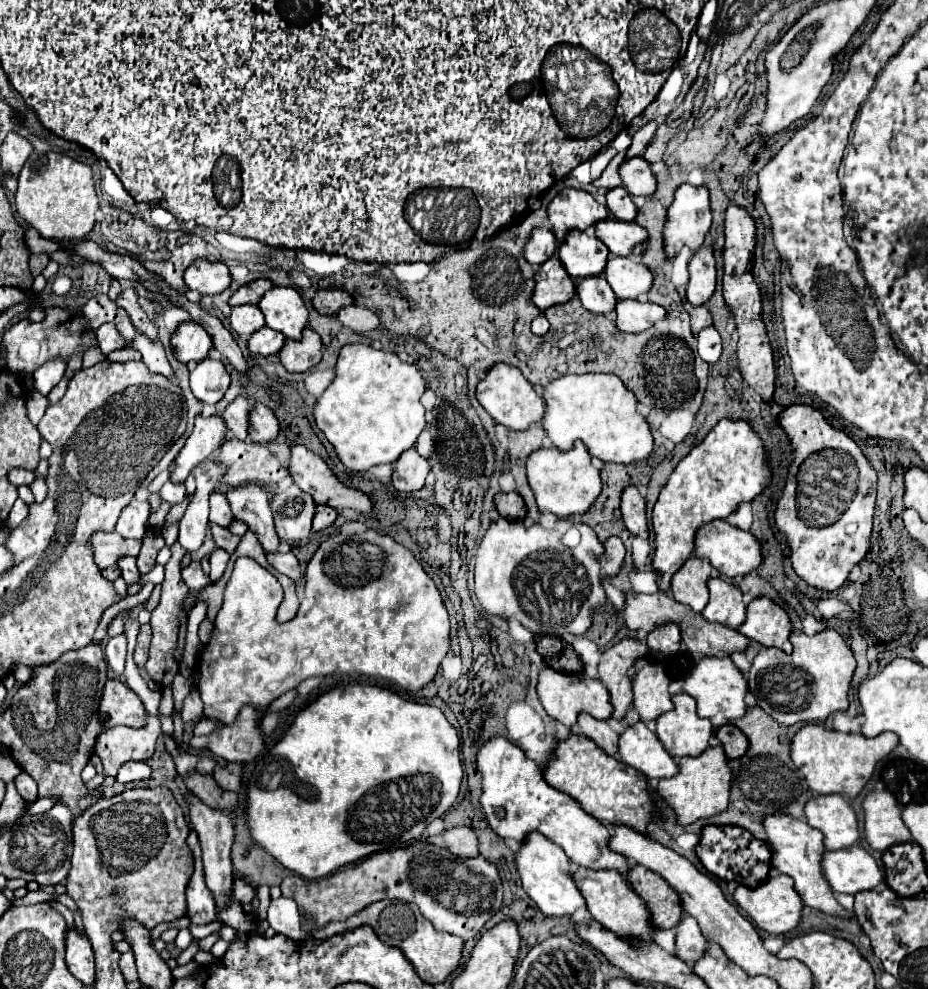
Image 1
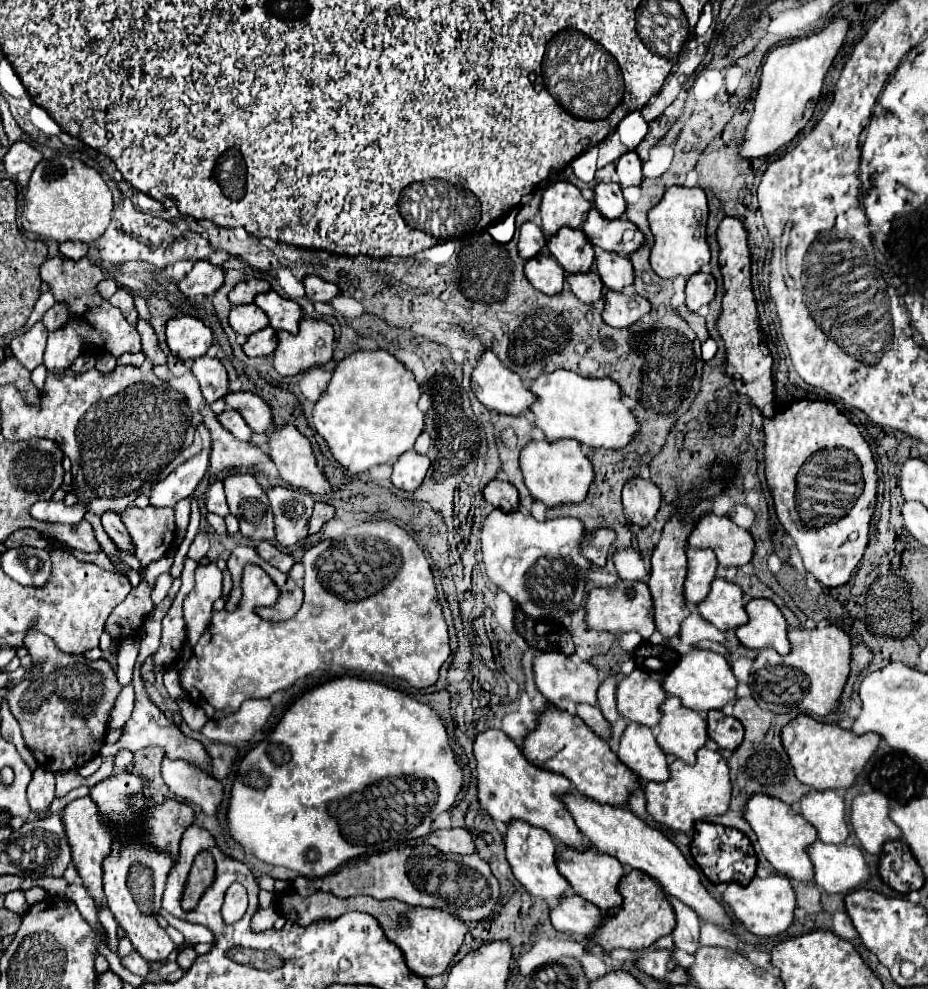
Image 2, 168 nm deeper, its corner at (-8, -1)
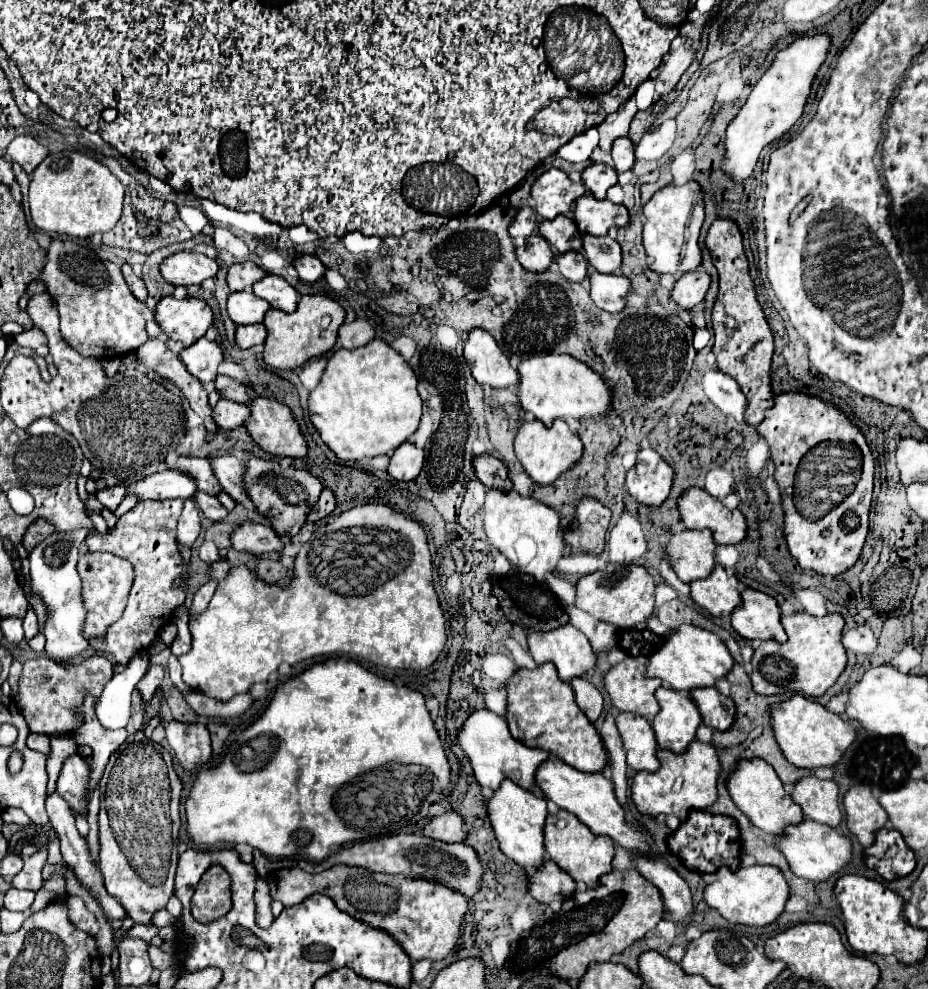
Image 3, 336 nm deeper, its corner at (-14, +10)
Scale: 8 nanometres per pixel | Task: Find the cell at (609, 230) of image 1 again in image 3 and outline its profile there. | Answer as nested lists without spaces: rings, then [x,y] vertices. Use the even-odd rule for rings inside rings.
[[[584,194],[576,200],[574,222],[580,232],[592,236],[606,236],[612,226],[626,228],[630,224],[628,208],[622,204],[612,204],[610,200],[596,200],[592,194]]]

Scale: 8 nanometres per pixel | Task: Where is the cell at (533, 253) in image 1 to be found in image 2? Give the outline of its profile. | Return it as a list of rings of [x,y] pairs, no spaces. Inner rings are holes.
[[[526,221],[520,227],[520,237],[518,237],[518,253],[522,255],[522,259],[530,259],[530,255],[538,255],[544,247],[546,247],[546,237],[542,235],[542,229],[532,221]]]

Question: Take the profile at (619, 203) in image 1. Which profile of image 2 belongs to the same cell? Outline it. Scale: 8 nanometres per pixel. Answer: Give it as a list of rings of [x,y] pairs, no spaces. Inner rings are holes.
[[[598,183],[594,185],[594,207],[606,219],[618,219],[626,211],[626,201],[618,183]]]

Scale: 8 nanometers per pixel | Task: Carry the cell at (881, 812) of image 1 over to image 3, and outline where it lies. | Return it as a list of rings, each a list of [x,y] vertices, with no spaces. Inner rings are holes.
[[[864,784],[852,786],[846,792],[844,810],[850,832],[858,836],[864,848],[872,846],[876,840],[876,832],[888,824],[888,814],[880,806],[872,788]]]

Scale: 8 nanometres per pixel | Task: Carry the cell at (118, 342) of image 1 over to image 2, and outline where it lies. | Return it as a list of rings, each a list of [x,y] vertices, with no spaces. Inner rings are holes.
[[[52,257],[42,263],[40,277],[42,281],[48,283],[54,299],[58,303],[64,303],[68,309],[66,325],[62,329],[50,331],[48,335],[48,347],[44,353],[44,365],[48,371],[62,371],[70,367],[76,357],[90,351],[110,353],[114,357],[120,357],[122,353],[140,351],[140,335],[136,327],[124,319],[118,307],[110,305],[110,301],[98,293],[98,283],[106,279],[100,267],[90,263],[86,257],[82,257],[80,261],[72,261],[66,257]]]

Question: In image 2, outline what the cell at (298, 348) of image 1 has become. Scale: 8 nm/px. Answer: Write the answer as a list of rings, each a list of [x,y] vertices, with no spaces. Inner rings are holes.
[[[300,319],[298,333],[276,331],[278,347],[272,353],[272,367],[280,375],[298,375],[310,367],[326,365],[332,359],[334,329],[322,319]]]

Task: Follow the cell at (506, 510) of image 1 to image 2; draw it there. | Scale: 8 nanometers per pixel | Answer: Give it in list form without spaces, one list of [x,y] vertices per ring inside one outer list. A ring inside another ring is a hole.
[[[492,479],[490,483],[486,483],[482,493],[484,493],[484,499],[490,505],[494,505],[496,509],[502,509],[502,511],[516,511],[518,509],[518,491],[510,483],[502,483],[498,479]]]

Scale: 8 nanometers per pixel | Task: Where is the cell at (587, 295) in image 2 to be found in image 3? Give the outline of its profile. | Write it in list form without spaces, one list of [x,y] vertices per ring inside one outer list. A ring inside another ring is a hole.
[[[582,252],[556,254],[556,264],[570,282],[582,282],[588,278],[588,260],[584,260]]]

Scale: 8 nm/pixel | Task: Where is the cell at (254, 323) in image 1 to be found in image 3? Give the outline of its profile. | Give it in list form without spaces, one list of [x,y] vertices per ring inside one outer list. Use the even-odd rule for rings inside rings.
[[[252,290],[232,292],[228,296],[228,316],[238,326],[262,322],[268,310],[270,306],[266,304],[266,300],[258,298]]]

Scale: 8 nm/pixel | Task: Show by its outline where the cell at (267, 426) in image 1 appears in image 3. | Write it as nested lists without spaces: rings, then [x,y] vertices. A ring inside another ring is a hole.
[[[218,376],[216,378],[216,390],[220,392],[222,398],[228,398],[228,400],[234,400],[234,402],[240,402],[240,404],[250,404],[252,402],[252,396],[254,396],[254,390],[246,384],[240,384],[228,376]]]

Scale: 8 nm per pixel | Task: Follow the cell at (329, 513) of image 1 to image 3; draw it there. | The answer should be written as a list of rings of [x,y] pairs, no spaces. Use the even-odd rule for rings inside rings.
[[[324,488],[322,494],[320,494],[320,500],[318,500],[316,506],[310,510],[308,520],[310,520],[310,522],[318,522],[318,520],[326,518],[334,508],[336,508],[336,496],[334,496],[334,492],[332,492],[330,488]]]

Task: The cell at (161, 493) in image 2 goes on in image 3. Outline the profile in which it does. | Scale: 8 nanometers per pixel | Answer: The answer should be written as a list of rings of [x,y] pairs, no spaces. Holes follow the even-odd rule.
[[[160,470],[152,476],[140,480],[134,490],[140,500],[168,500],[168,498],[190,498],[196,492],[196,484],[192,476],[180,470]]]

